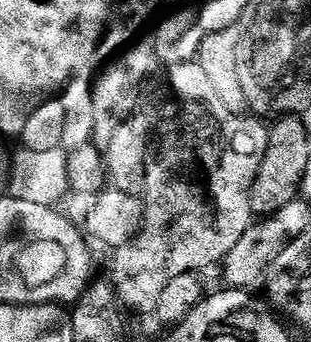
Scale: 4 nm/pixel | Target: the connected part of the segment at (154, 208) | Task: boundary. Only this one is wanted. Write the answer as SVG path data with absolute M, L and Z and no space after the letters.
M198 60L166 66L165 72L167 77L152 80L142 90L139 104L129 118L145 139L147 152L145 187L141 194L143 222L124 245L114 246L109 274L120 306L147 314L157 307L157 298L169 279L182 273L204 271L210 265L218 266L229 247L251 226L251 188L267 147L268 126L262 125L258 116L235 113L225 107Z

